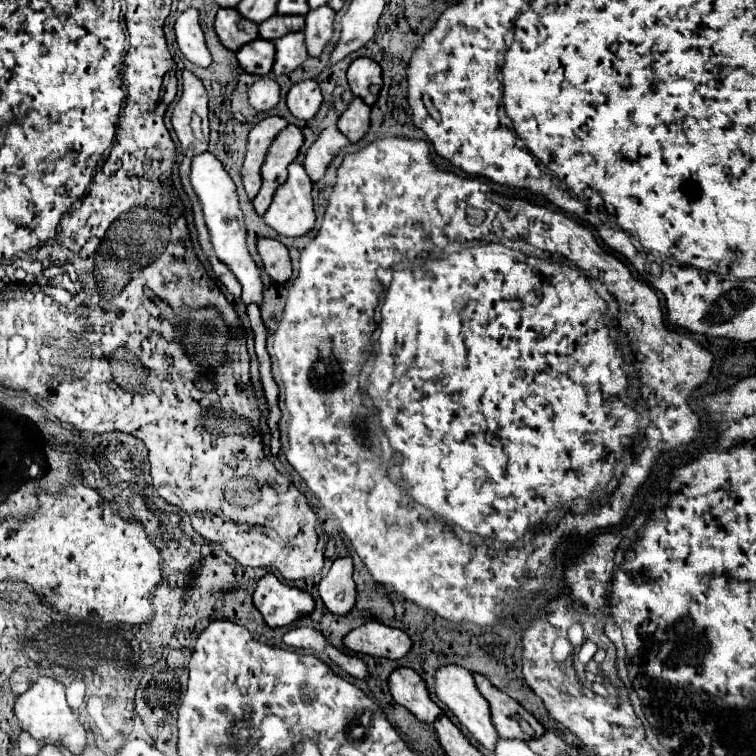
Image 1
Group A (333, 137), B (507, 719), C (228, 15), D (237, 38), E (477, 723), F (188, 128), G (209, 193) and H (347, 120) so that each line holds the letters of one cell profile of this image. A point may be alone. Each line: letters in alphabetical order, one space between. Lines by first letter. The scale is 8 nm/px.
A
B
C D
E
F
G
H

